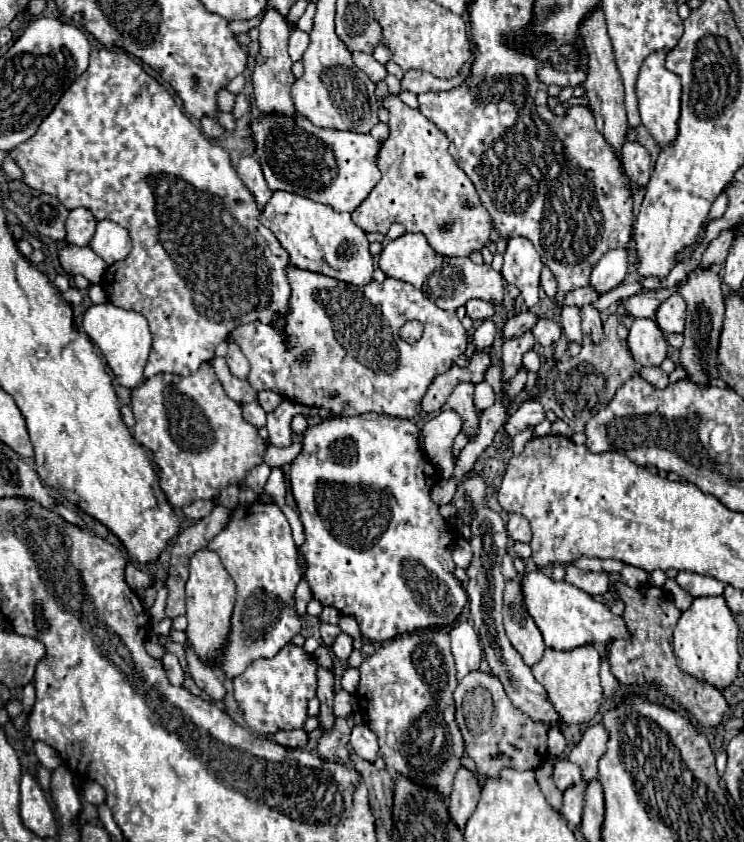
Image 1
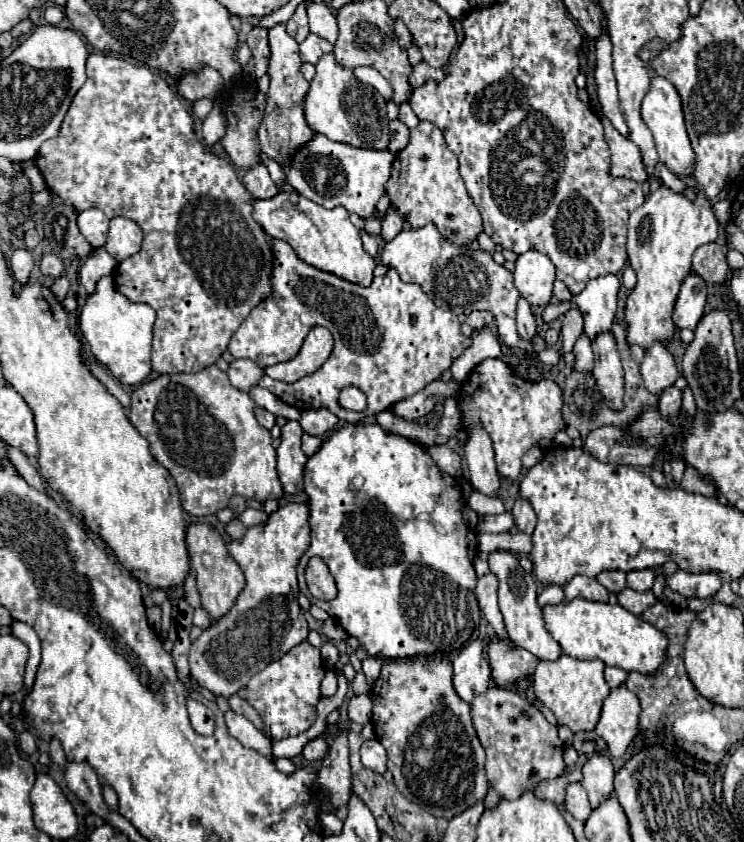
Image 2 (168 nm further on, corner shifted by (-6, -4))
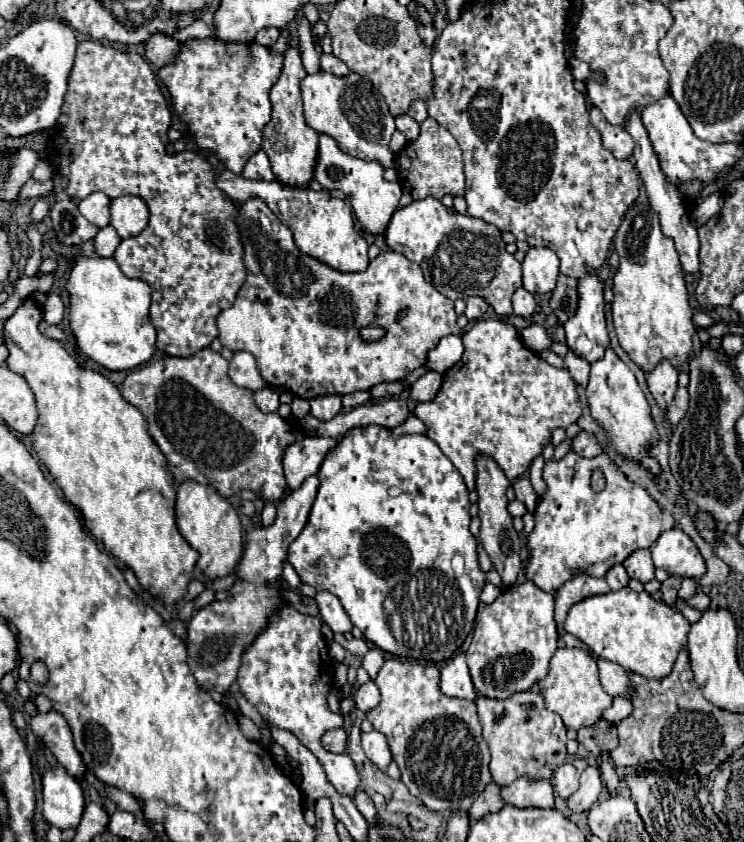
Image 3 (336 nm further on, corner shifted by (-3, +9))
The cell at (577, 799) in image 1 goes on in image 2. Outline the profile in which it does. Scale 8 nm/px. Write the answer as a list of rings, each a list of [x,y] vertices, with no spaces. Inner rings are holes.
[[[570,783],[566,789],[566,801],[564,801],[568,813],[580,821],[586,821],[590,815],[590,807],[588,807],[588,795],[584,791],[584,787],[580,783]]]

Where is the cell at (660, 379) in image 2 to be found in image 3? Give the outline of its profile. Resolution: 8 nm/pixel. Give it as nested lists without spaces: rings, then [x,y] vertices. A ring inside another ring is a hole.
[[[661,360],[651,372],[647,372],[647,386],[659,408],[667,408],[677,388],[677,368],[671,362]]]

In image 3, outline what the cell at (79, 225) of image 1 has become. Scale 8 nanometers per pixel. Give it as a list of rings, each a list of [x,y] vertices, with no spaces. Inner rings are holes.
[[[93,192],[79,202],[79,212],[97,228],[105,228],[109,224],[109,204],[111,200],[105,194]]]

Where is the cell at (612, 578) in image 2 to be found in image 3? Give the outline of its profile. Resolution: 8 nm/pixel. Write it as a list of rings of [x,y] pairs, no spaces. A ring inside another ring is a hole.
[[[615,564],[615,566],[609,568],[609,572],[605,574],[605,580],[607,580],[607,584],[609,584],[611,590],[621,590],[623,586],[627,586],[629,576],[627,576],[623,564]]]

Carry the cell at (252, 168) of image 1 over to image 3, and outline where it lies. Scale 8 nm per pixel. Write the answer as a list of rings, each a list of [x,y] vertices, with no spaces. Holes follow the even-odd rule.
[[[263,150],[255,152],[247,164],[245,164],[245,170],[241,174],[243,178],[249,178],[249,180],[265,180],[265,182],[271,182],[275,180],[275,174],[271,170],[271,164],[269,164],[269,158]]]

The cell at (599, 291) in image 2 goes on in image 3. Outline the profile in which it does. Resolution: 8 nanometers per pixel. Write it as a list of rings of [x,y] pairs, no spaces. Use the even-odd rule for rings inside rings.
[[[587,274],[585,278],[579,280],[577,290],[579,290],[577,314],[573,314],[573,318],[569,318],[569,322],[563,324],[565,334],[567,334],[567,346],[569,346],[569,350],[579,354],[587,362],[595,362],[595,360],[603,358],[603,352],[609,346],[609,332],[605,326],[605,298],[603,298],[605,284],[601,282],[601,278],[597,274]]]

